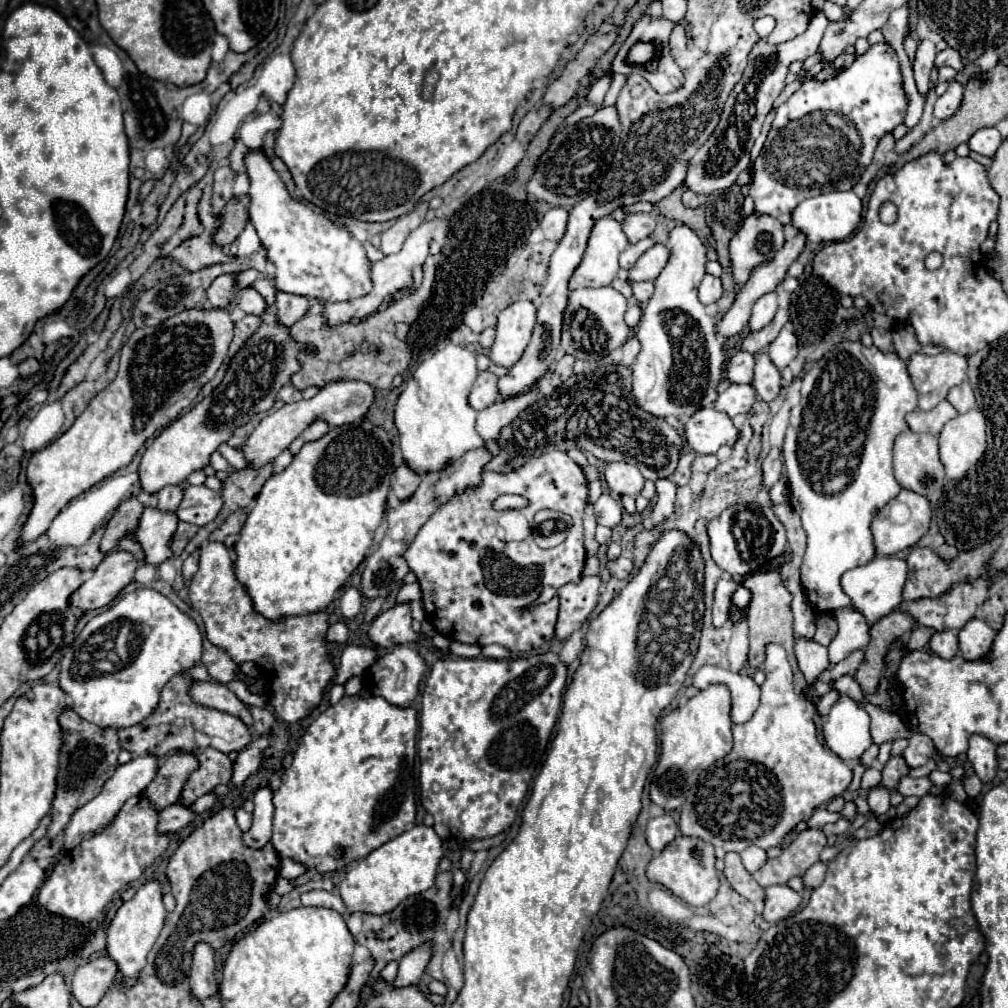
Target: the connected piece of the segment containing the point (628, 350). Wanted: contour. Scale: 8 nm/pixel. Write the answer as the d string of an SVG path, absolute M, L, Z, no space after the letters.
M633 334L633 336L629 336L629 338L627 338L627 342L621 346L621 350L623 350L621 364L625 364L625 366L631 366L631 364L635 362L635 358L637 358L639 350L641 350L641 344L639 344L637 336L635 336L635 334Z

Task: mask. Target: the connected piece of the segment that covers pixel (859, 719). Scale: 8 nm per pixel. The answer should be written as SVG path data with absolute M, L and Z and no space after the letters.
M841 696L823 726L827 746L843 760L859 760L873 744L869 734L869 714L855 700Z

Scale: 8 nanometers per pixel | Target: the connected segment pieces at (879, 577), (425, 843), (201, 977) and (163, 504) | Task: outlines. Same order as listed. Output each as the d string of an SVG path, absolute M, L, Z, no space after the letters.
M879 556L879 558L873 558L871 562L867 562L865 566L845 572L841 578L841 588L851 598L853 606L859 612L863 612L863 616L871 624L871 622L875 622L875 618L881 618L883 614L889 614L895 610L895 606L899 606L899 602L903 600L901 590L903 590L905 580L907 580L905 560L895 558L895 556Z
M417 824L403 832L401 836L385 842L377 850L373 850L367 858L361 858L355 868L351 868L345 878L337 884L339 896L343 898L347 912L363 912L363 914L387 914L393 912L405 898L419 894L433 886L437 864L443 858L441 838L433 828Z
M197 942L193 950L193 964L191 964L191 990L199 1000L217 994L215 982L215 960L213 948L207 942Z
M183 484L181 486L165 486L157 492L157 510L161 512L175 512L179 506L179 500L183 496Z

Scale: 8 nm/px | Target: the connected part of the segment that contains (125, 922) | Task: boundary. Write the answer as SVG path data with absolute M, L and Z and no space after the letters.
M145 882L143 886L139 886L137 894L129 900L123 902L121 908L115 912L109 928L107 928L107 956L117 964L117 976L113 980L113 986L123 984L127 988L131 988L133 984L137 984L139 974L145 966L147 954L153 948L161 928L163 928L163 920L165 920L165 906L161 900L161 886L159 882Z

